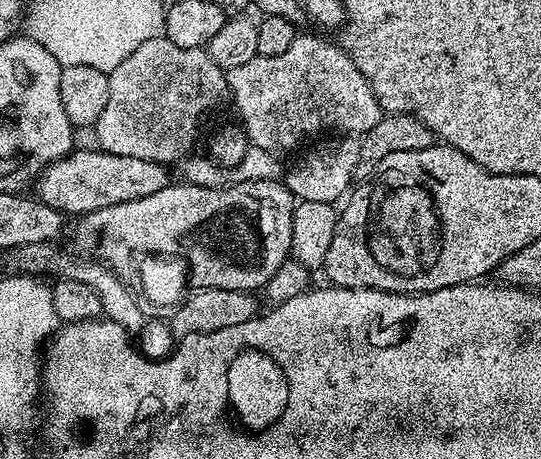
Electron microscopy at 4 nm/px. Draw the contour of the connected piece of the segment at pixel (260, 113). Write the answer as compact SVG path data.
M299 34L295 38L295 42L291 42L291 46L283 54L275 54L274 56L256 56L251 58L251 62L243 62L243 66L235 66L228 69L227 79L229 82L229 96L231 104L237 107L237 112L241 115L239 119L240 127L245 129L245 135L248 143L252 145L258 152L267 152L270 154L282 154L281 152L289 152L292 148L300 146L304 140L309 140L312 136L317 136L320 132L329 132L334 128L335 131L341 132L337 134L364 134L367 130L371 130L371 126L375 126L375 122L379 122L383 115L379 102L375 98L375 94L371 90L371 86L367 82L367 78L363 78L363 74L359 74L359 66L355 66L353 59L341 49L340 43L324 40L321 36L305 36Z

